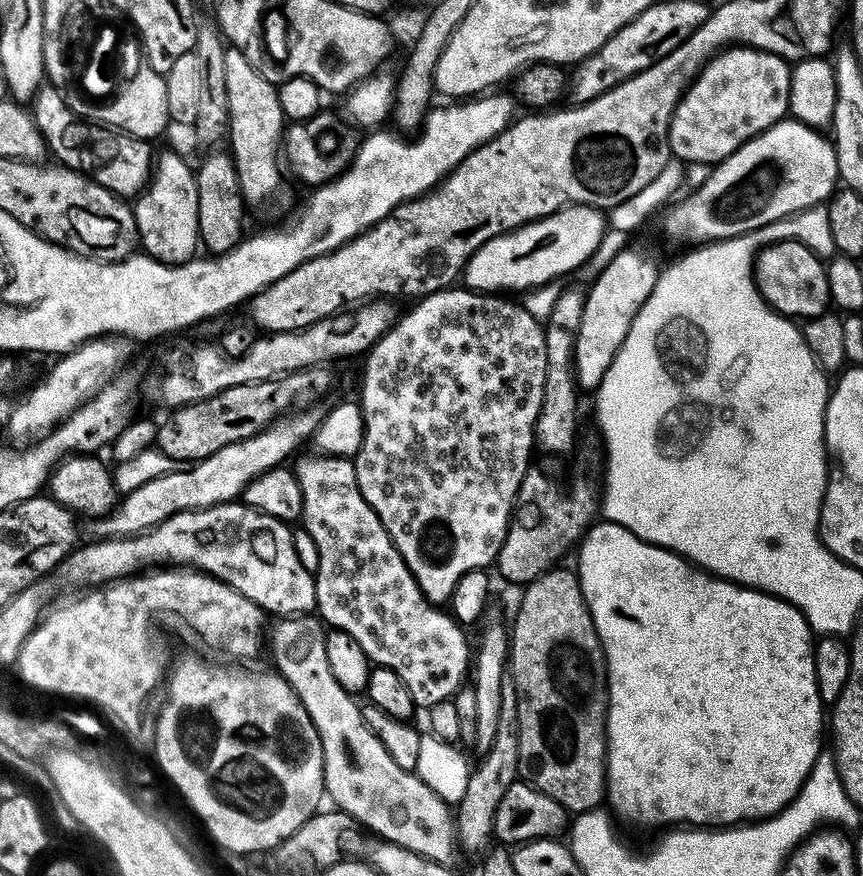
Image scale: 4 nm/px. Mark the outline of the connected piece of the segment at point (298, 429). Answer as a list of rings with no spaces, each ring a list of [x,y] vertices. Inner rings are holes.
[[[312,406],[307,410],[293,411],[244,441],[231,442],[204,460],[197,460],[191,466],[175,469],[146,482],[127,493],[117,503],[115,511],[91,519],[90,536],[93,539],[123,539],[147,532],[178,512],[235,501],[254,477],[281,467],[287,461],[284,459],[307,436],[309,439],[315,433],[322,419],[322,412],[316,408]]]

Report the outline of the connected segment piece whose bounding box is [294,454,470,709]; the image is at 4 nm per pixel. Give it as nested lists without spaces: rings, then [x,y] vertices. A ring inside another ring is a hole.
[[[315,455],[302,457],[294,464],[294,471],[298,486],[302,486],[302,526],[310,538],[314,538],[314,546],[318,546],[318,566],[314,575],[315,611],[319,619],[329,629],[350,634],[373,665],[394,670],[398,678],[406,682],[406,690],[410,690],[421,709],[432,708],[443,700],[451,701],[465,687],[470,672],[470,644],[468,648],[465,629],[443,607],[431,604],[425,598],[378,514],[374,514],[370,502],[362,498],[355,463],[346,456]]]

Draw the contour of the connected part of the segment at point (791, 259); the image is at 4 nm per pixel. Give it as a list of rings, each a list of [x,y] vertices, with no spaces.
[[[778,240],[756,254],[754,283],[769,308],[789,318],[821,316],[830,308],[830,286],[825,261],[801,240]]]

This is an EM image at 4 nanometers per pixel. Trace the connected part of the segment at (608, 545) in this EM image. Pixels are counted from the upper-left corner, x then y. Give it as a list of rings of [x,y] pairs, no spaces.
[[[593,524],[584,533],[578,545],[579,552],[582,594],[608,665],[606,800],[609,805],[612,803],[611,811],[636,824],[668,824],[664,826],[736,826],[741,822],[766,820],[781,812],[799,794],[814,762],[822,754],[820,731],[826,728],[826,708],[820,703],[814,678],[814,633],[803,614],[793,604],[776,596],[713,576],[675,552],[659,548],[657,544],[647,544],[643,536],[635,536],[620,524]]]

